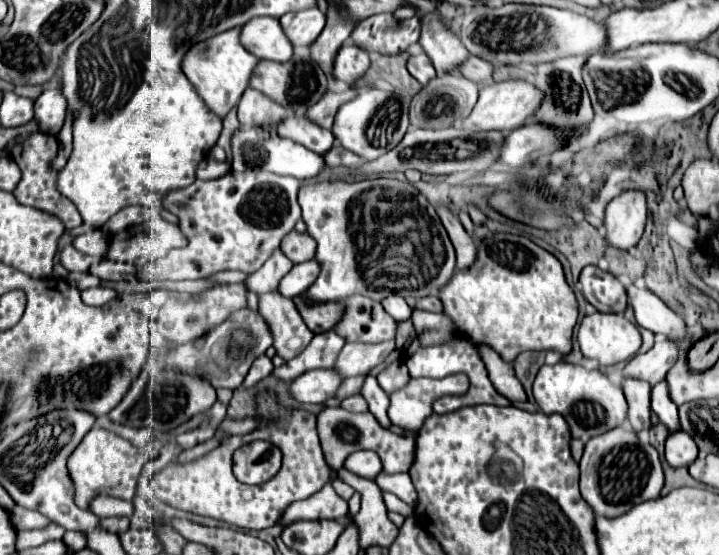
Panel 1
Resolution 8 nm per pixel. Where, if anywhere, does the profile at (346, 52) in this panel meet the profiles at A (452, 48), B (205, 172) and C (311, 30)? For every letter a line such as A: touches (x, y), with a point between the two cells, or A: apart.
A: apart
B: apart
C: apart

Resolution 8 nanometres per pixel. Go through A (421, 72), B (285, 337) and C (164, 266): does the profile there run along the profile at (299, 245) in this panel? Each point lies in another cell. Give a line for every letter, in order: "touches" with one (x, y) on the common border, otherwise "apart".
A: apart
B: apart
C: touches (285, 235)

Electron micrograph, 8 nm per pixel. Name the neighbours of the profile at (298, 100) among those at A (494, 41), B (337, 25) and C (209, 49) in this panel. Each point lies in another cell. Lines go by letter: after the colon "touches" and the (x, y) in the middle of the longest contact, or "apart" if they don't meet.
A: apart
B: touches (317, 63)
C: touches (252, 72)

